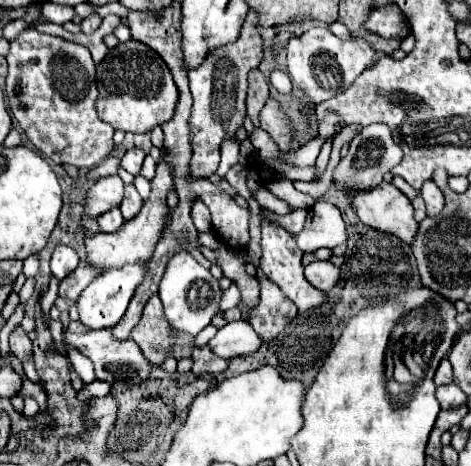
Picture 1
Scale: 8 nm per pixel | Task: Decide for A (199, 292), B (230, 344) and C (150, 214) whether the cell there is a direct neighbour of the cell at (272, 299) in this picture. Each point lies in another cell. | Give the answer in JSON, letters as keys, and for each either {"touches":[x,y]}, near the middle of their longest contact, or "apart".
{"A":"apart","B":{"touches":[256,331]},"C":"apart"}

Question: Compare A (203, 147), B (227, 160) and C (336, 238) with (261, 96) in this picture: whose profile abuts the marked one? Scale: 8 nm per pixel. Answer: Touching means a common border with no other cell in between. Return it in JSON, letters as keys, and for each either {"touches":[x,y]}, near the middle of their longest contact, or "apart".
{"A":{"touches":[247,89]},"B":"apart","C":"apart"}

